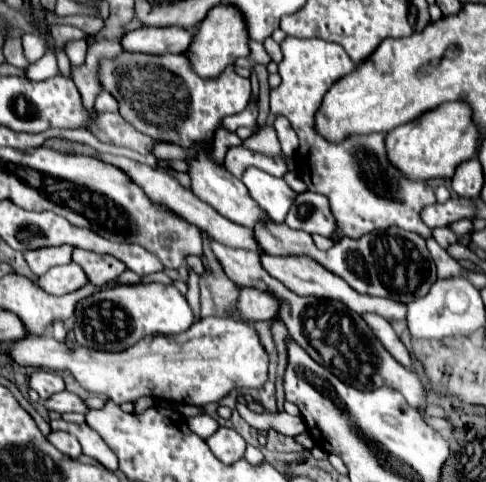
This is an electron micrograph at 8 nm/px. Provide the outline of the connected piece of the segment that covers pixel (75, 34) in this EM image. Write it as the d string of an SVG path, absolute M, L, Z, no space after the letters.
M50 26L50 34L54 36L54 40L60 48L64 48L64 44L68 40L84 40L86 38L86 34L80 28L72 28L72 26Z

